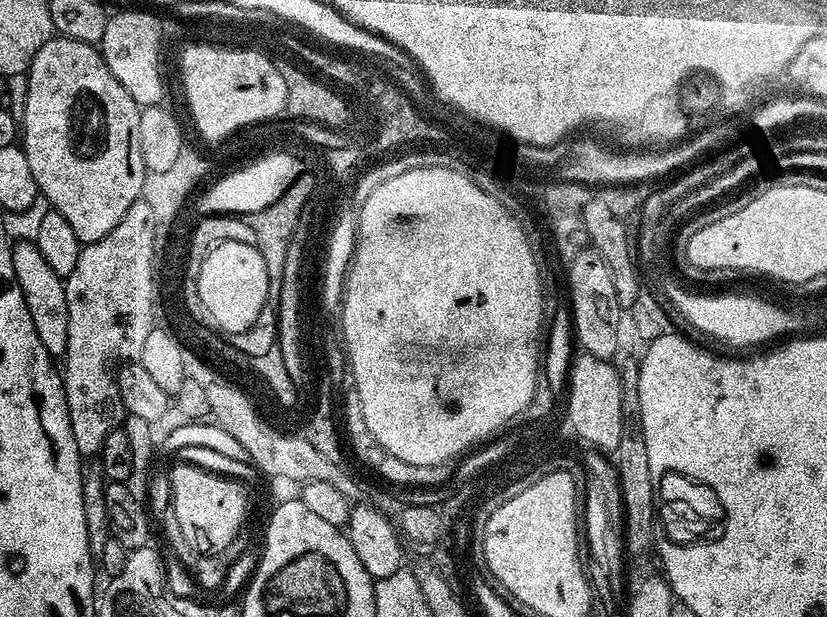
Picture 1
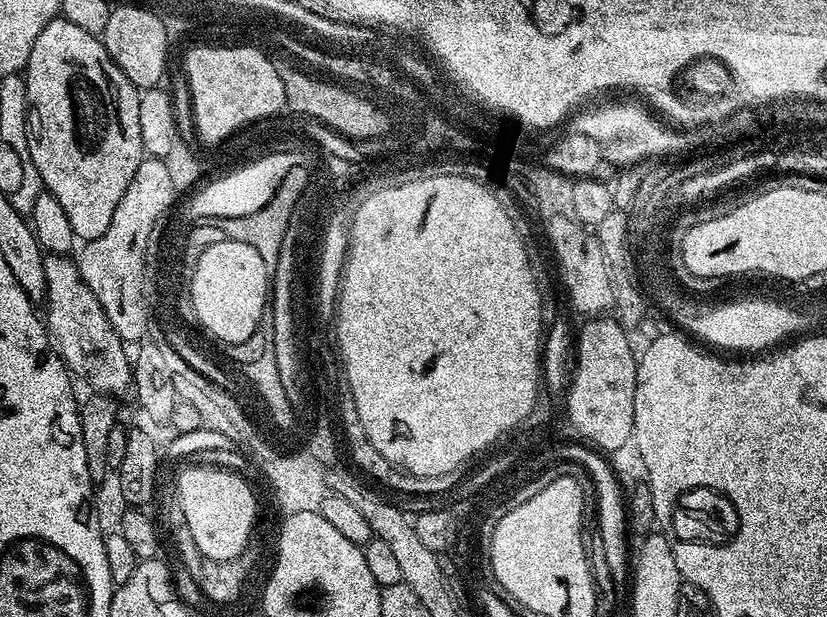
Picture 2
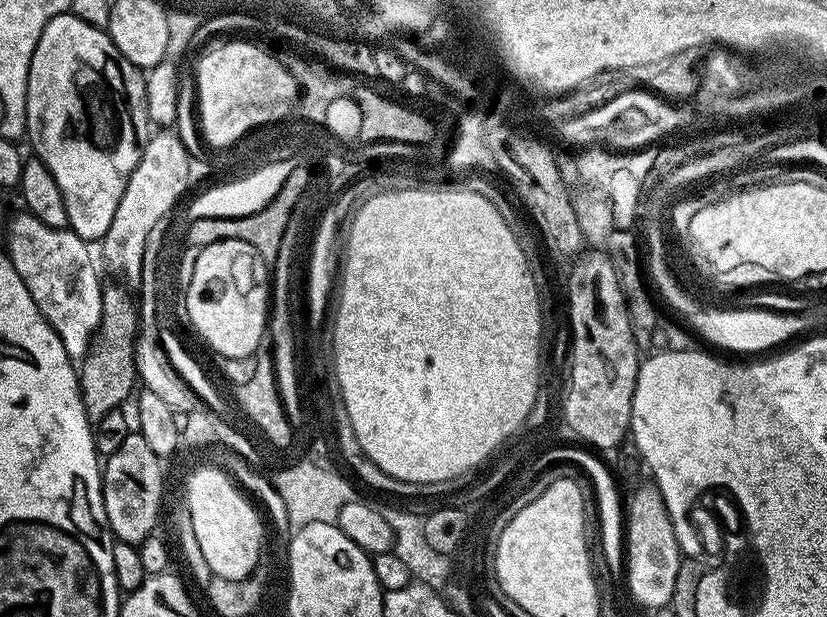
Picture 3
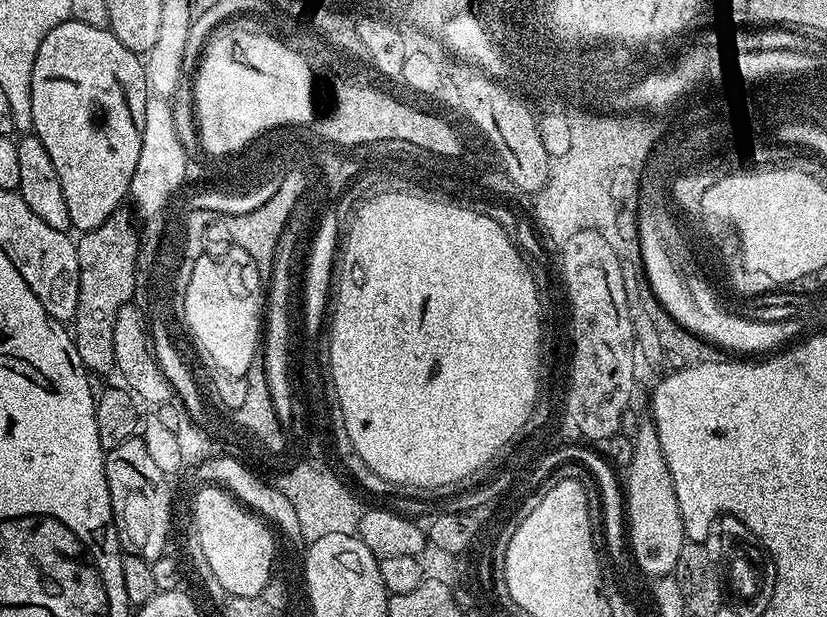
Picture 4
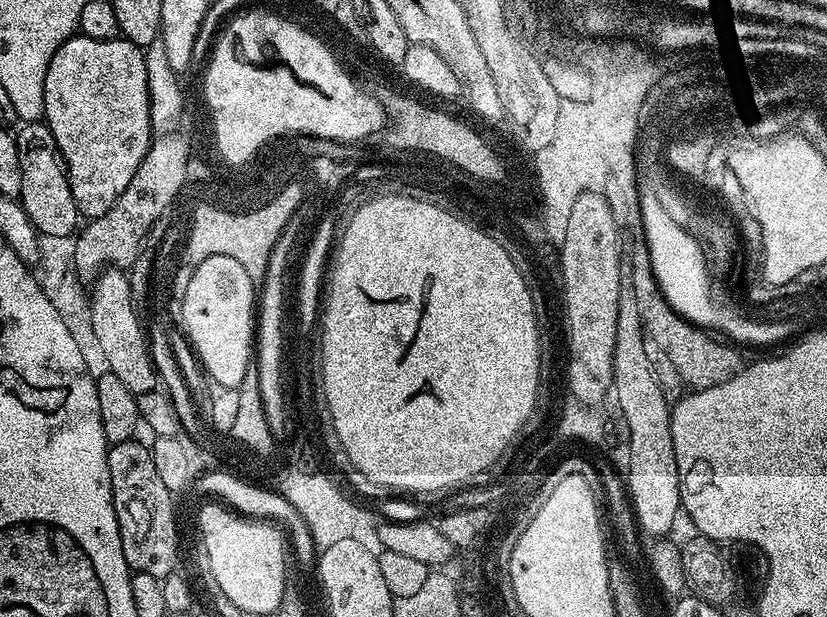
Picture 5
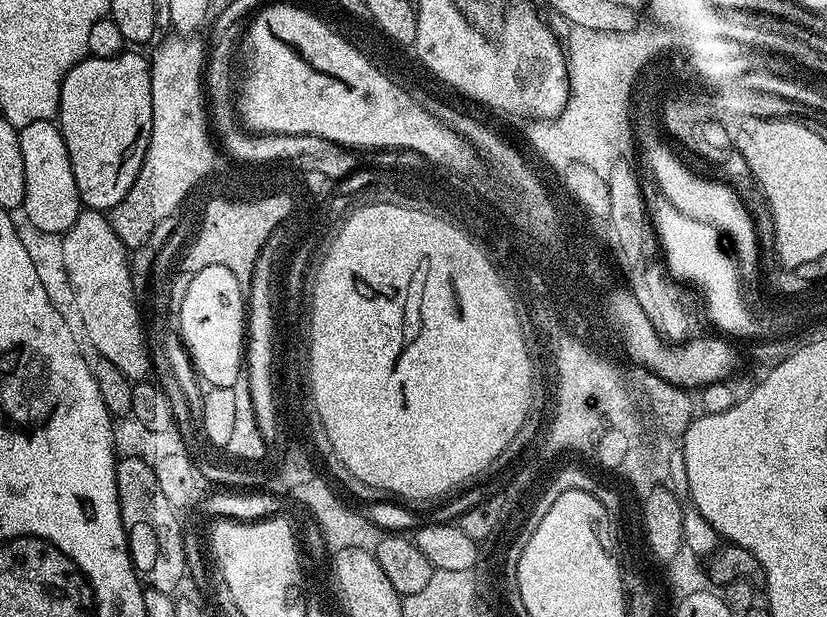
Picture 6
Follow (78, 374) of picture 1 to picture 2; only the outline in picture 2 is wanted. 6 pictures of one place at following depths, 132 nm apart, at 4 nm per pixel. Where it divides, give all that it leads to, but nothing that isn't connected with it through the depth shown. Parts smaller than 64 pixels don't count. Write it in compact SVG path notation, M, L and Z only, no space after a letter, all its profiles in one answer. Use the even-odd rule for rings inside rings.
M144 159L138 170L134 170L134 178L130 178L130 186L126 186L126 194L122 194L122 202L118 202L118 210L114 210L114 218L106 234L97 240L87 241L79 249L78 263L82 278L86 286L90 286L94 298L98 298L102 310L106 310L110 326L114 326L125 342L140 342L147 337L144 336L148 332L148 324L150 326L145 292L147 244L155 224L169 211L168 200L168 171L164 160Z

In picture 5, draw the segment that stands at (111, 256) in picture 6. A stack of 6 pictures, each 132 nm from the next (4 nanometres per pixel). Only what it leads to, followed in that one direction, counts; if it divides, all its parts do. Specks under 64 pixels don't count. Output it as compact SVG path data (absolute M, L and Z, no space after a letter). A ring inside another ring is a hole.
M108 266L100 274L92 288L92 298L87 304L90 319L93 320L93 334L98 338L98 346L107 355L109 370L122 378L131 392L139 394L154 391L158 388L158 371L153 363L145 325L140 325L140 316L136 313L138 304L132 294L129 273L115 266Z

